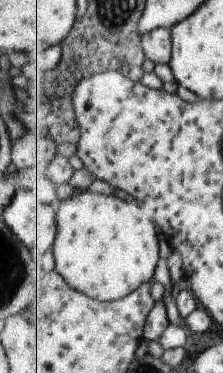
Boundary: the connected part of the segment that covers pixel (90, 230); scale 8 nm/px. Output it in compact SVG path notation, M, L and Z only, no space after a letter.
M87 191L77 192L65 192L62 196L59 204L59 210L57 213L57 234L53 245L52 253L55 255L55 269L58 273L64 277L64 279L73 287L76 291L86 294L88 297L95 300L101 300L102 302L113 302L114 300L121 300L128 297L133 291L136 291L140 286L151 284L153 282L154 271L156 271L156 265L160 261L160 243L158 243L158 231L156 231L156 225L150 223L148 219L144 219L144 215L140 213L140 207L132 201L122 201L113 194L102 195L91 193Z

